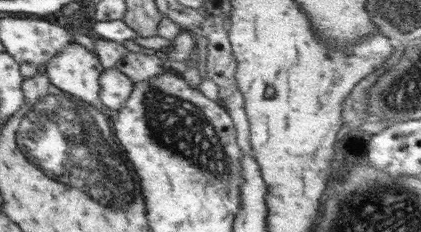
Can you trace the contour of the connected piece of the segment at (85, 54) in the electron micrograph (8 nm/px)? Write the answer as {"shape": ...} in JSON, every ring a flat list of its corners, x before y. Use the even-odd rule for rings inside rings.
{"shape":[[73,42,51,59,46,68,46,74,54,86,83,100,86,105,103,111,99,76,104,69,95,52]]}

